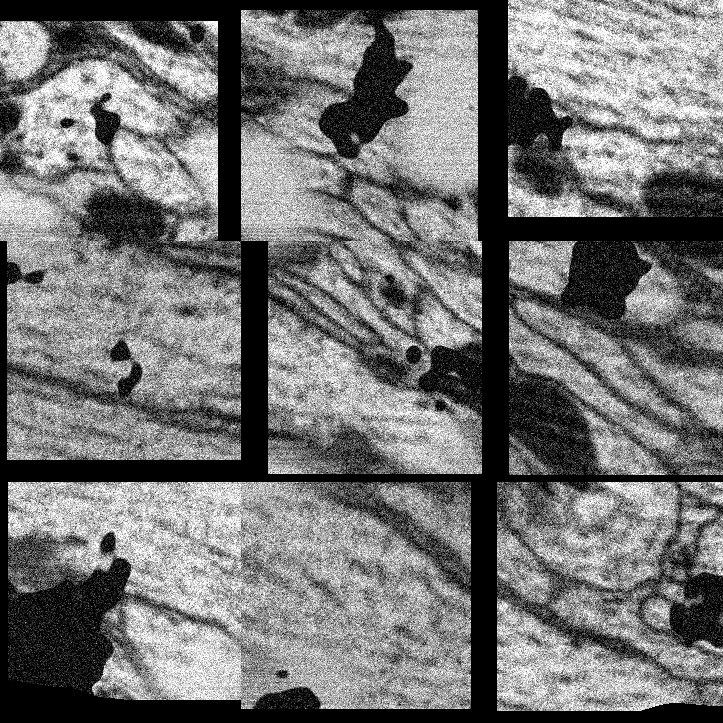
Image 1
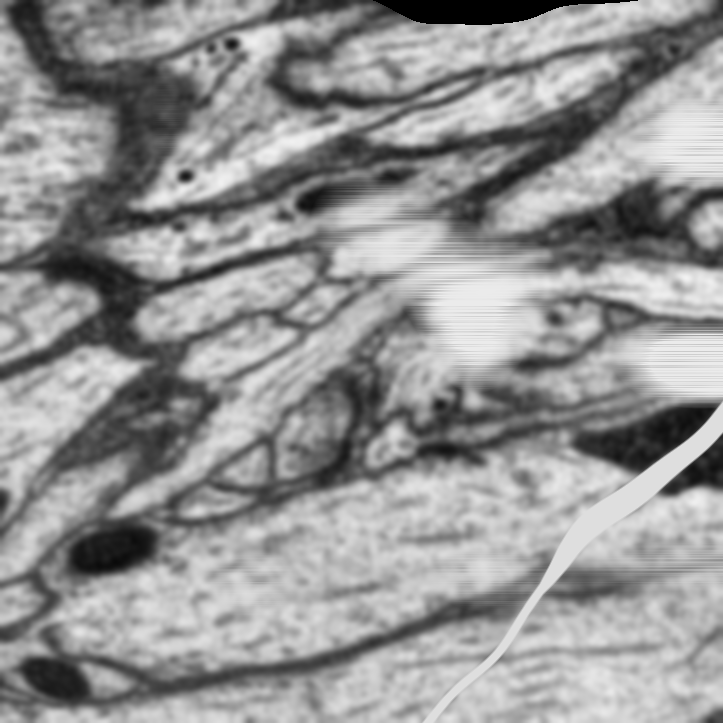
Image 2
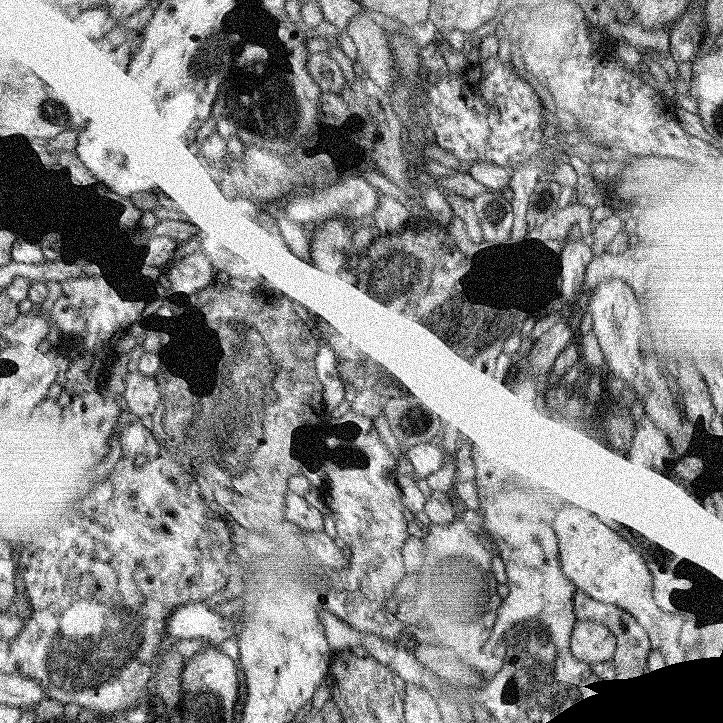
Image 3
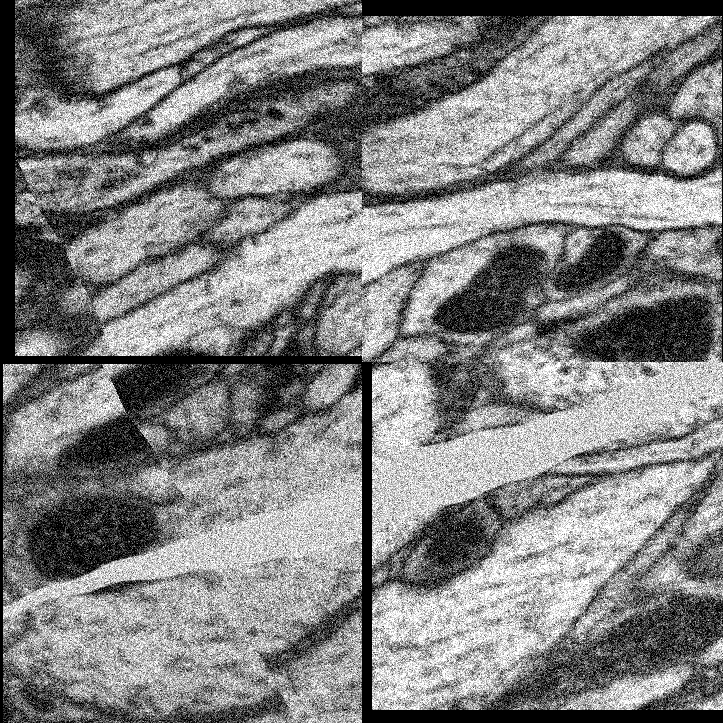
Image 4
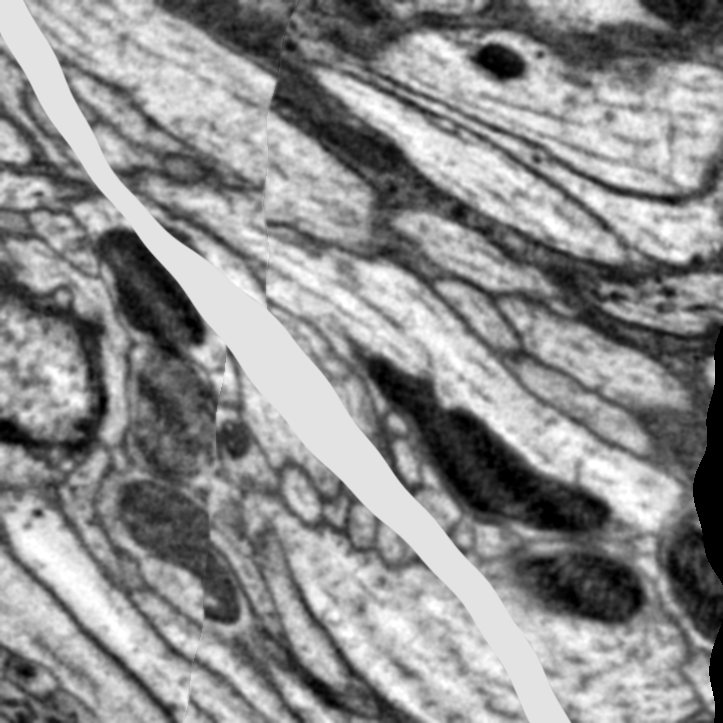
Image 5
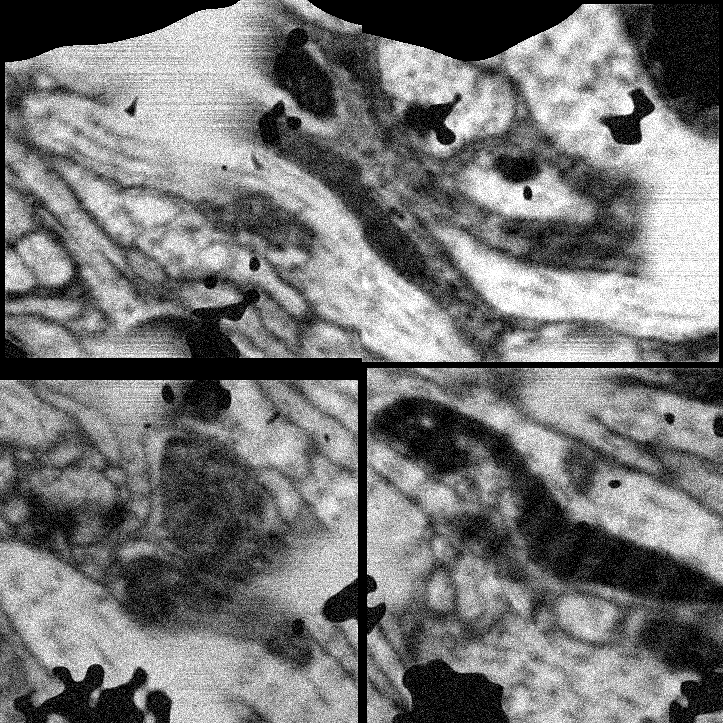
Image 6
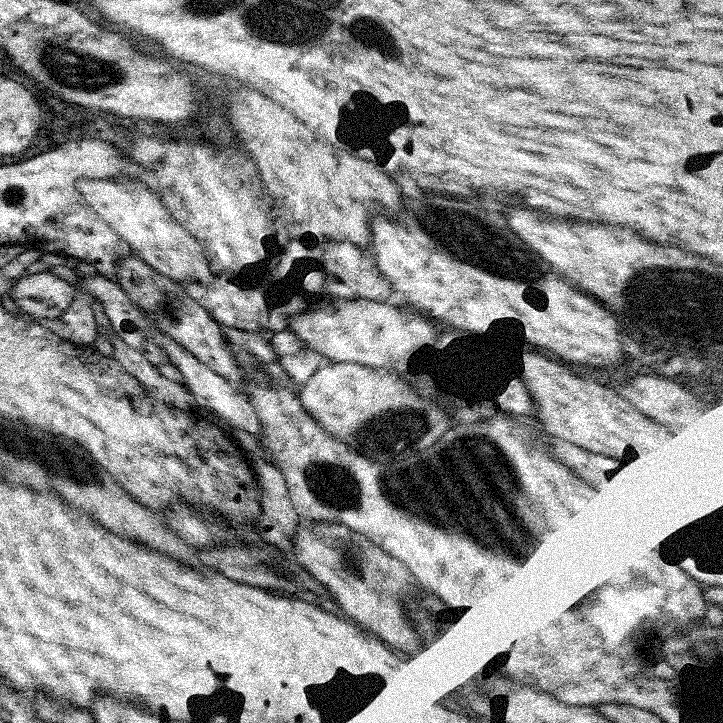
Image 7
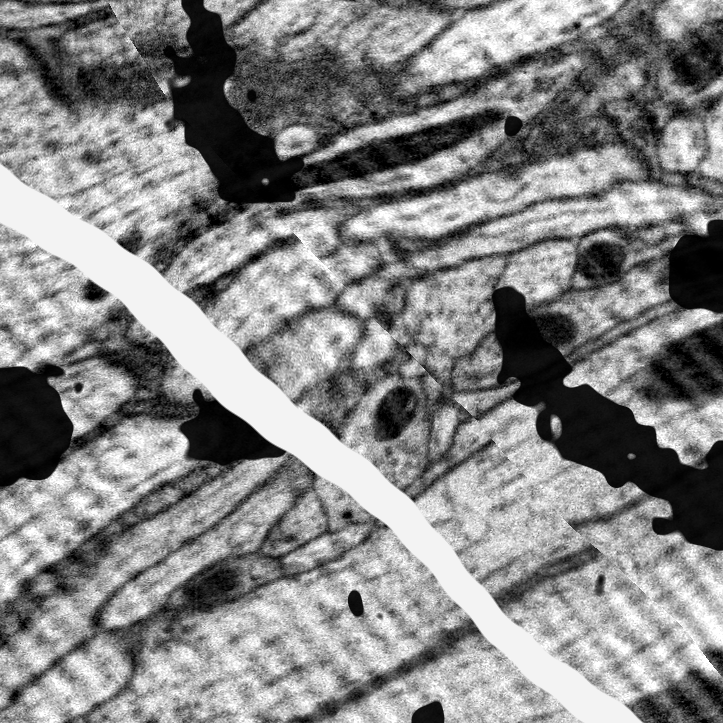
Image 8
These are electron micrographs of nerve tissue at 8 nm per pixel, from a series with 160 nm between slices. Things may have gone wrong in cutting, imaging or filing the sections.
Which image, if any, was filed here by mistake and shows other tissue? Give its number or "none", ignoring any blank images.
3

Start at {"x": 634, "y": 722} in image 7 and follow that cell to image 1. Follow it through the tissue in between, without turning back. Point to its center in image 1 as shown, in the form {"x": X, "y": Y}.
{"x": 661, "y": 614}

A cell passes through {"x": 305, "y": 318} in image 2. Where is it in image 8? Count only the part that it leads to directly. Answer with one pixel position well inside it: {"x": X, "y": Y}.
{"x": 352, "y": 263}

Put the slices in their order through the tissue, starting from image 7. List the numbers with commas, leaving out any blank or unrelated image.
7, 1, 8, 2, 4, 5, 6

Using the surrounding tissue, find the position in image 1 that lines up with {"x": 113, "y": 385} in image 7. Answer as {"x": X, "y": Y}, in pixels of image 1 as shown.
{"x": 133, "y": 291}

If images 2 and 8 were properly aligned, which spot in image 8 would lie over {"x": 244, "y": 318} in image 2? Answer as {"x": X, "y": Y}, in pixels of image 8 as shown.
{"x": 269, "y": 340}

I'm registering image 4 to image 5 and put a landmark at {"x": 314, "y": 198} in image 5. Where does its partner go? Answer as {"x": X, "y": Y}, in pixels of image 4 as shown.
{"x": 361, "y": 158}

